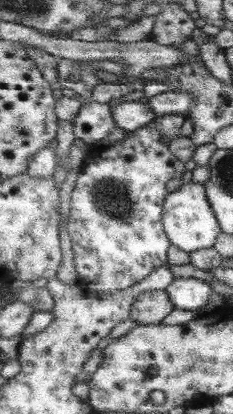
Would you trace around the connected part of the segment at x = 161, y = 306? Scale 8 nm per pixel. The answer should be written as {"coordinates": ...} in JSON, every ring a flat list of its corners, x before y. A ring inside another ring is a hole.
{"coordinates":[[165,290,144,291,139,294,131,308,131,319,137,324,160,323,175,306]]}

